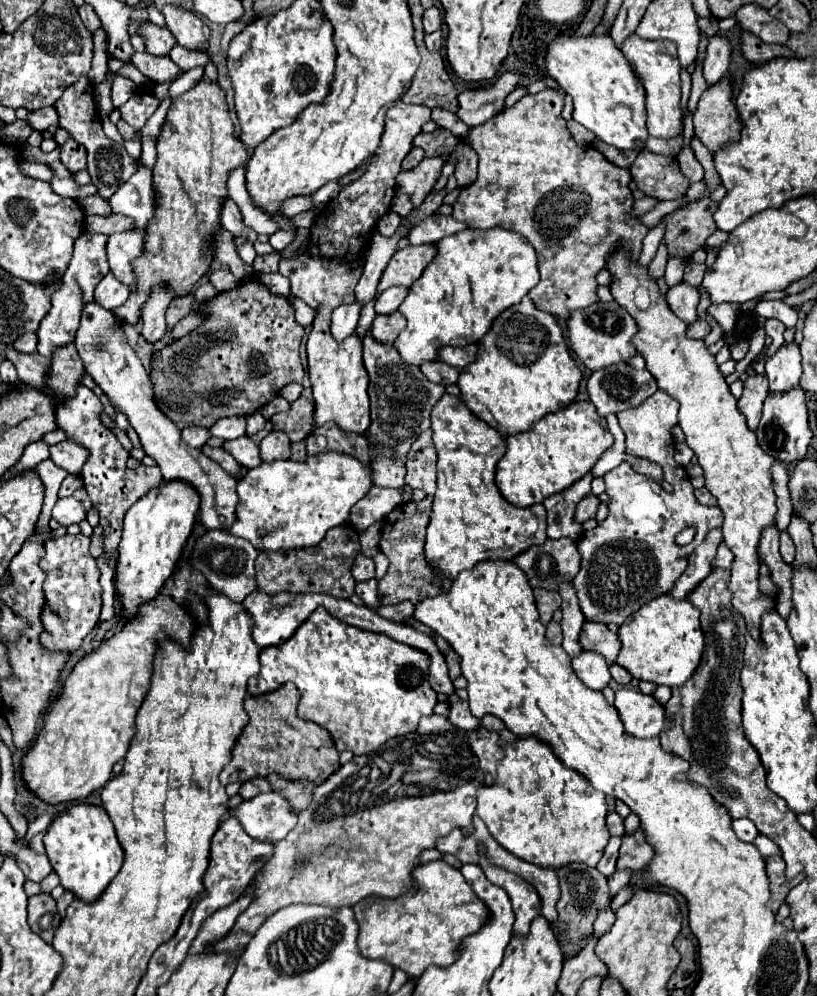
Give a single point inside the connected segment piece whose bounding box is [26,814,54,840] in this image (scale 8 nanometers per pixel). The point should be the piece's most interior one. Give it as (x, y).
(41, 823)

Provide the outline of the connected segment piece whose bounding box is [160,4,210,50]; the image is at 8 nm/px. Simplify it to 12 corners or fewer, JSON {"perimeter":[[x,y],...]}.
{"perimeter":[[166,4],[166,28],[180,46],[196,50],[210,28],[194,12]]}

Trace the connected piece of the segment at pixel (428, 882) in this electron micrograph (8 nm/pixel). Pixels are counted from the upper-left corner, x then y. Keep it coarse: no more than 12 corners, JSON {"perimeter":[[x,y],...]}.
{"perimeter":[[444,860],[416,892],[364,898],[358,948],[420,978],[488,920]]}

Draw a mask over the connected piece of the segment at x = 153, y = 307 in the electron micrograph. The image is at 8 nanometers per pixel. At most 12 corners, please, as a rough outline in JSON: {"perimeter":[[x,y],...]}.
{"perimeter":[[156,288],[146,300],[142,336],[146,342],[162,340],[168,328],[164,312],[172,296]]}

